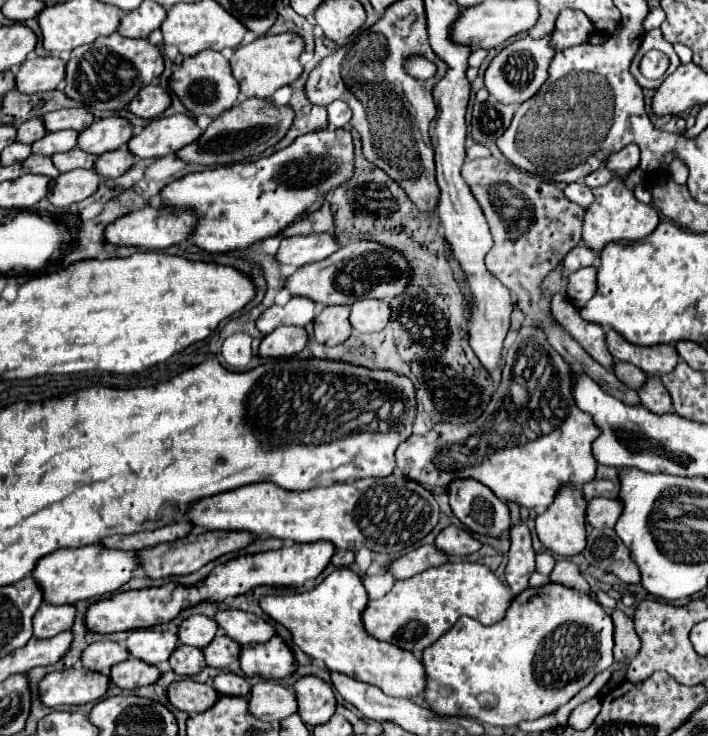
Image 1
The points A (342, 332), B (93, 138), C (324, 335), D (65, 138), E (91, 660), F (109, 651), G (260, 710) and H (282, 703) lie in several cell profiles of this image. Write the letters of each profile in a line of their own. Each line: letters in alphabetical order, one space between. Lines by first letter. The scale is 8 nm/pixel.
A C
B
D
E F
G H

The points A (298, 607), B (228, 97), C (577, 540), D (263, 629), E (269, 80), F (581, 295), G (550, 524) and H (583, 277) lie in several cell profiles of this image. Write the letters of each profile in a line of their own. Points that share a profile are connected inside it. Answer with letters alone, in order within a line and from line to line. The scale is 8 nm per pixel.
A
B
C G
D
E
F H

